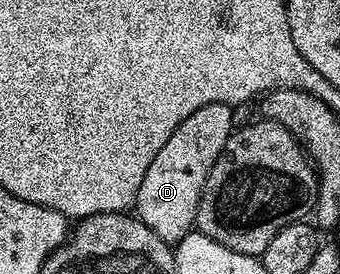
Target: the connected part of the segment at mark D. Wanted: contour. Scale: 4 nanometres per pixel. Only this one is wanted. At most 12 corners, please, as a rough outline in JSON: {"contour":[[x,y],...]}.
{"contour":[[195,109],[155,153],[135,214],[165,243],[194,230],[203,185],[235,130]]}

